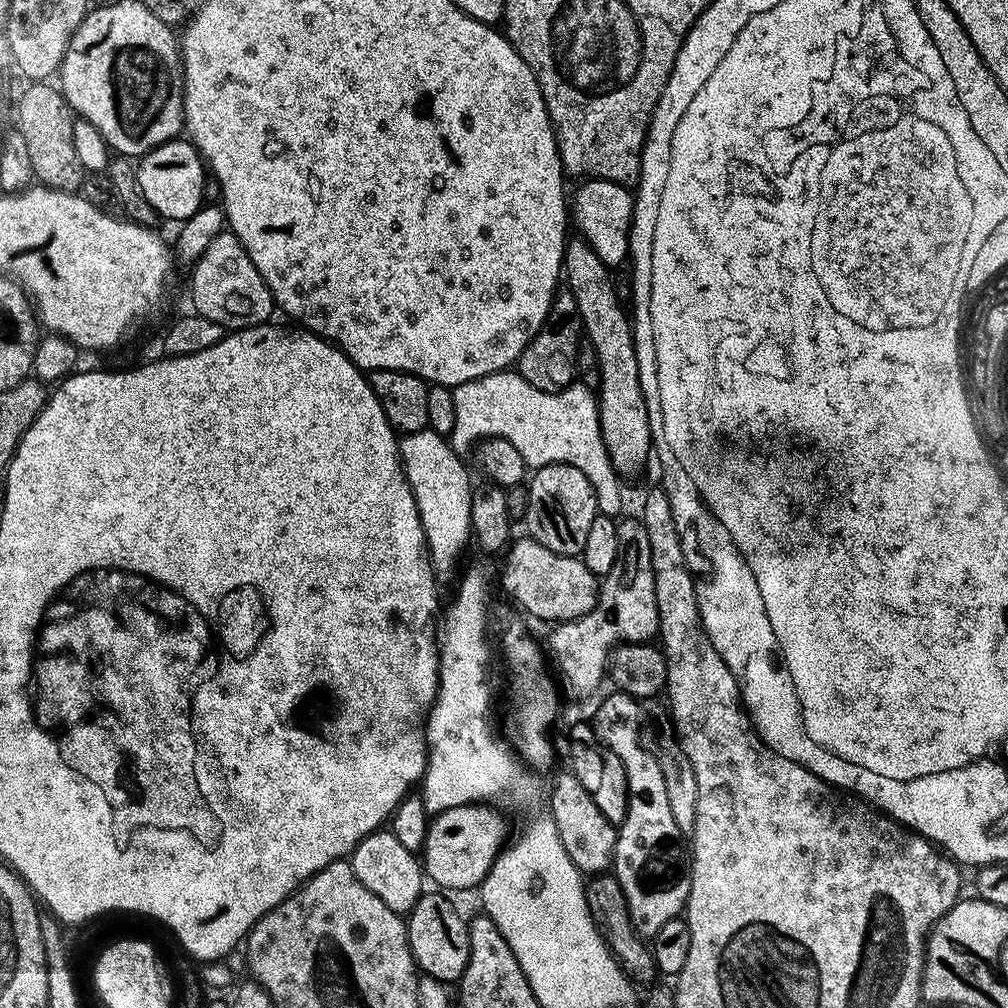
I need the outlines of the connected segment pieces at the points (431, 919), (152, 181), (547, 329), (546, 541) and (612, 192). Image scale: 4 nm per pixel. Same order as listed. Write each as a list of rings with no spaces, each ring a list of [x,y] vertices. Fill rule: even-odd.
[[[432,891],[423,893],[408,913],[406,923],[407,942],[417,969],[434,977],[443,984],[458,982],[469,964],[470,936],[467,922],[457,908],[445,897],[445,893]]]
[[[177,138],[166,141],[162,146],[150,150],[146,155],[139,157],[136,164],[138,174],[138,186],[142,186],[142,194],[146,194],[146,202],[154,206],[157,217],[175,222],[183,222],[188,219],[205,203],[204,197],[204,172],[206,176],[206,165],[200,159],[200,152],[187,138]]]
[[[557,291],[543,326],[517,360],[517,371],[535,389],[542,390],[544,393],[561,392],[577,379],[576,351],[580,349],[581,343],[582,325],[578,306],[569,292]]]
[[[547,464],[544,468],[535,469],[531,476],[526,484],[529,494],[527,535],[556,554],[579,557],[598,514],[596,491],[594,486],[590,486],[590,478],[569,464]]]
[[[588,178],[581,184],[584,185],[577,190],[576,197],[570,200],[570,216],[575,231],[594,246],[604,264],[615,266],[622,263],[628,256],[628,235],[632,233],[633,193],[621,184],[605,180]]]

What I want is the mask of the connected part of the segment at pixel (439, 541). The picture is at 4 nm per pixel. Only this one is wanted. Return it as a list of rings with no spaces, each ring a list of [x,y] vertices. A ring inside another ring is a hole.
[[[431,430],[401,435],[400,465],[412,488],[423,524],[424,540],[432,557],[432,572],[441,585],[451,585],[461,575],[460,563],[468,548],[468,539],[473,539],[472,489],[474,481],[468,477],[468,468],[463,464],[461,453],[452,449],[443,435]]]

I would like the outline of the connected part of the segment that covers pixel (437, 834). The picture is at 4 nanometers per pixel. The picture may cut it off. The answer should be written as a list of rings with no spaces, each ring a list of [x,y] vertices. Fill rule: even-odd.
[[[458,804],[455,806],[445,807],[443,810],[431,817],[430,823],[428,825],[428,833],[426,834],[426,842],[424,843],[424,851],[422,853],[422,867],[424,869],[424,875],[429,881],[432,880],[437,889],[449,890],[448,888],[453,888],[454,891],[460,892],[463,888],[472,888],[472,890],[479,889],[480,883],[486,878],[486,874],[494,866],[496,857],[500,855],[502,849],[505,847],[506,841],[509,839],[508,828],[504,825],[504,820],[499,816],[501,813],[497,811],[495,807],[489,806],[487,804]]]

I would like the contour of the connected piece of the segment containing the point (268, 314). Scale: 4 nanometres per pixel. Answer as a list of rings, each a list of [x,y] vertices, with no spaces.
[[[231,230],[219,232],[214,242],[210,242],[210,246],[206,246],[204,253],[191,265],[190,271],[192,271],[192,304],[196,307],[193,308],[195,315],[210,318],[225,330],[256,328],[259,324],[267,324],[273,319],[274,301],[270,290],[262,274],[258,274],[258,266],[250,262],[250,254],[246,254],[242,242],[238,242],[238,238]]]

